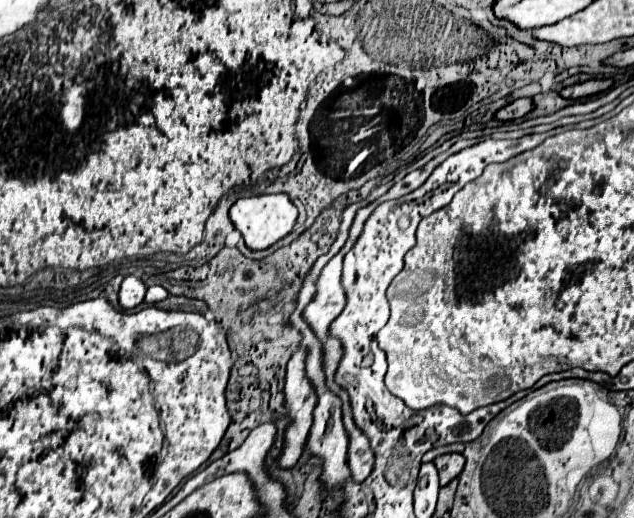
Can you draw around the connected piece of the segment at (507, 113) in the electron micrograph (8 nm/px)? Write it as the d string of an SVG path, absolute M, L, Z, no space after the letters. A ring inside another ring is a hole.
M517 99L517 101L505 105L503 109L499 109L495 117L501 119L501 121L513 121L513 119L525 117L525 115L527 115L529 111L533 111L533 109L535 109L535 105L533 105L531 99Z

